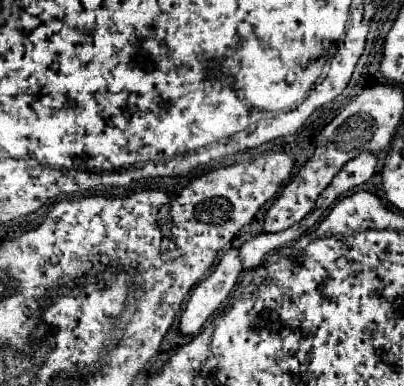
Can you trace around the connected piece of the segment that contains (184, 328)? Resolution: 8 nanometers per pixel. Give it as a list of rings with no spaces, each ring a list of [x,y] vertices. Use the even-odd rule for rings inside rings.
[[[235,248],[225,250],[221,262],[215,266],[213,274],[195,286],[179,322],[179,332],[183,336],[197,334],[205,320],[221,306],[221,302],[233,290],[237,276],[241,272],[241,260]]]

